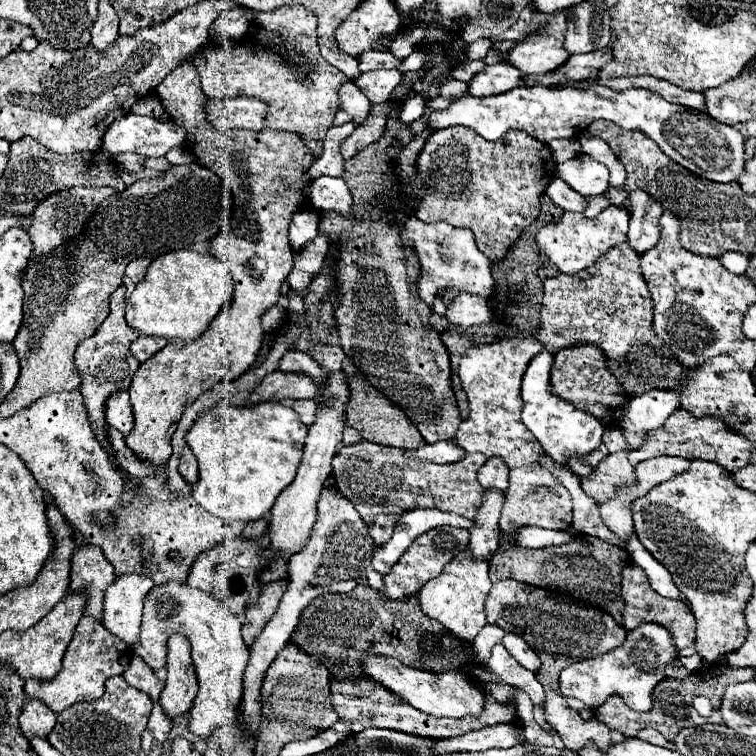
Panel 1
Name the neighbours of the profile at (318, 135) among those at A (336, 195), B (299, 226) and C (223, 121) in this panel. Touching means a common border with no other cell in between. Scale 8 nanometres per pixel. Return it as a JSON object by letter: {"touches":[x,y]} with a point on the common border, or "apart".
{"A":"apart","B":"apart","C":{"touches":[260,99]}}

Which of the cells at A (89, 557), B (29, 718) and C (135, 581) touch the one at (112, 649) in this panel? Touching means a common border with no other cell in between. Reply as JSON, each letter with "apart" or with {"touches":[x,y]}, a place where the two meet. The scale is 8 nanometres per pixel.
{"A":{"touches":[93,617]},"B":{"touches":[44,703]},"C":{"touches":[115,635]}}

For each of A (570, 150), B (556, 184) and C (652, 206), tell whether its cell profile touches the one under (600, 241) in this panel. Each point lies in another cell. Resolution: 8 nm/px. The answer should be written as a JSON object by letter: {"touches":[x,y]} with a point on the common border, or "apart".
{"A":"apart","B":{"touches":[573,211]},"C":{"touches":[628,227]}}

